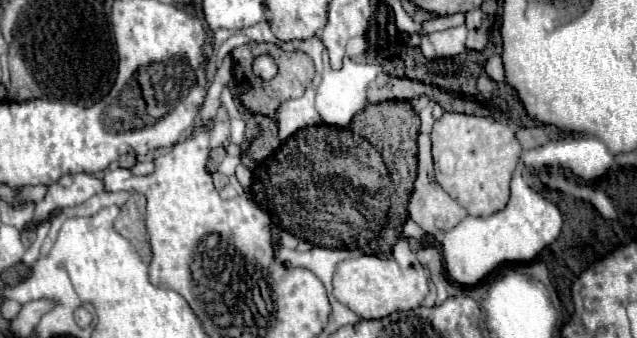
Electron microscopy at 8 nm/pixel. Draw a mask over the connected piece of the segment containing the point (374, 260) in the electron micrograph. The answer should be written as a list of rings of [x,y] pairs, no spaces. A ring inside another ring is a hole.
[[[361,256],[353,260],[345,260],[337,266],[335,278],[335,296],[339,302],[349,306],[361,318],[385,318],[393,312],[413,310],[423,304],[425,296],[429,294],[429,270],[423,266],[401,268],[391,258],[377,258],[377,256]]]

